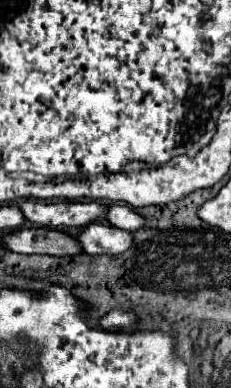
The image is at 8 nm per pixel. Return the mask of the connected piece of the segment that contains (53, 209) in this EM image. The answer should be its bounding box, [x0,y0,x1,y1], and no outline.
[19,201,107,229]

